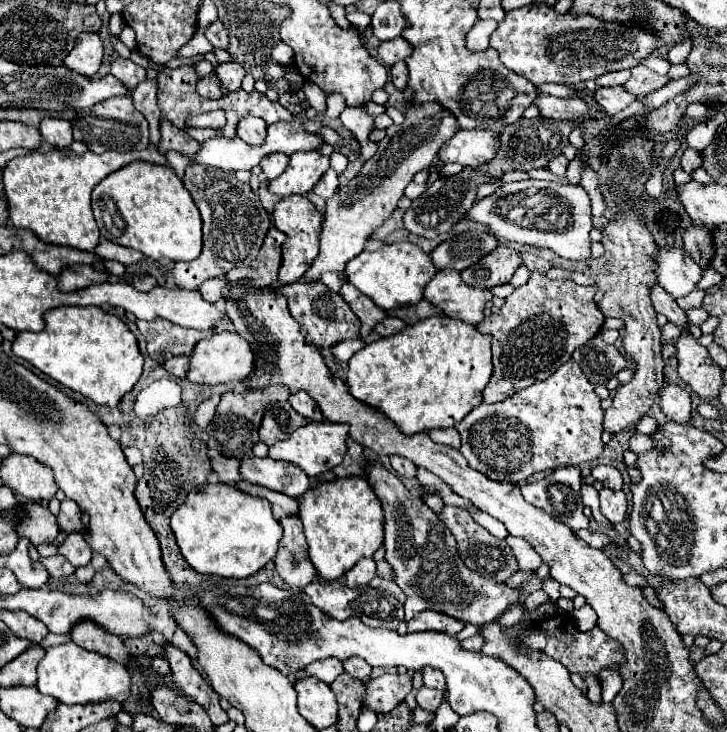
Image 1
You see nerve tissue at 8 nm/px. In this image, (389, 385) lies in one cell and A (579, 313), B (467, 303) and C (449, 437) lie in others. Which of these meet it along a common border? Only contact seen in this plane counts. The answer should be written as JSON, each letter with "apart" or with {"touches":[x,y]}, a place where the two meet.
{"A":{"touches":[491,358]},"B":{"touches":[459,320]},"C":{"touches":[441,428]}}

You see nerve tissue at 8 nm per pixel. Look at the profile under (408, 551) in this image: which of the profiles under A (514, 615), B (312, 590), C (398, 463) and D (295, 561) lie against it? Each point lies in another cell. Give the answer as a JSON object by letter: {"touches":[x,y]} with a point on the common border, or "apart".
{"A":{"touches":[508,610]},"B":{"touches":[405,597]},"C":{"touches":[395,473]},"D":"apart"}

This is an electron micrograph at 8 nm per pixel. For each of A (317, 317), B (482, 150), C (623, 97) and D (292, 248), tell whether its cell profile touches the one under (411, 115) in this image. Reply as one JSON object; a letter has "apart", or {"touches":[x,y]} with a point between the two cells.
{"A":{"touches":[310,280]},"B":{"touches":[445,142]},"C":"apart","D":{"touches":[319,245]}}

